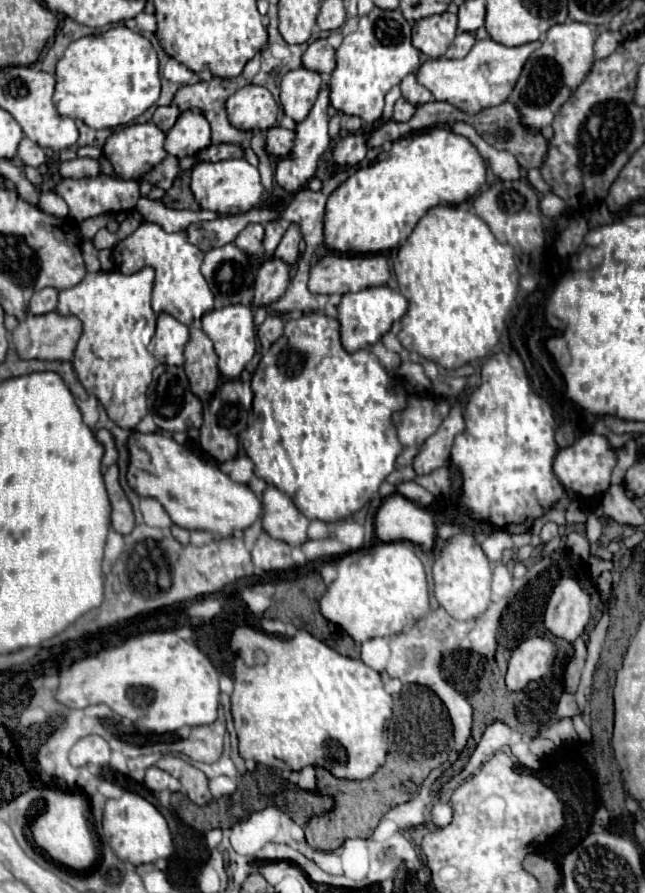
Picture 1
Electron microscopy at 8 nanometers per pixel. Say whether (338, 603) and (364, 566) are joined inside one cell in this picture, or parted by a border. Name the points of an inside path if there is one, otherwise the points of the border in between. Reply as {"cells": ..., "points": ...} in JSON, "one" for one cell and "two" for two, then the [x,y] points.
{"cells":"one","points":[[335,599]]}

